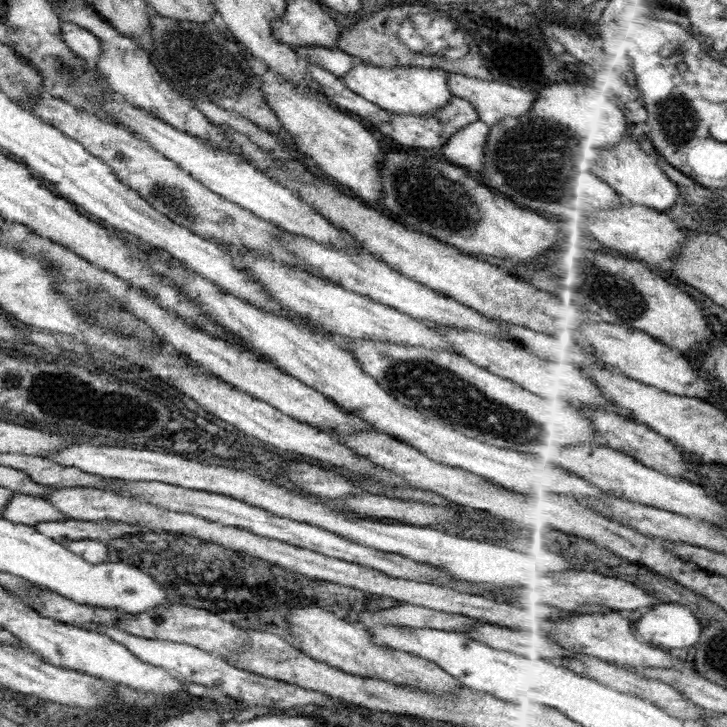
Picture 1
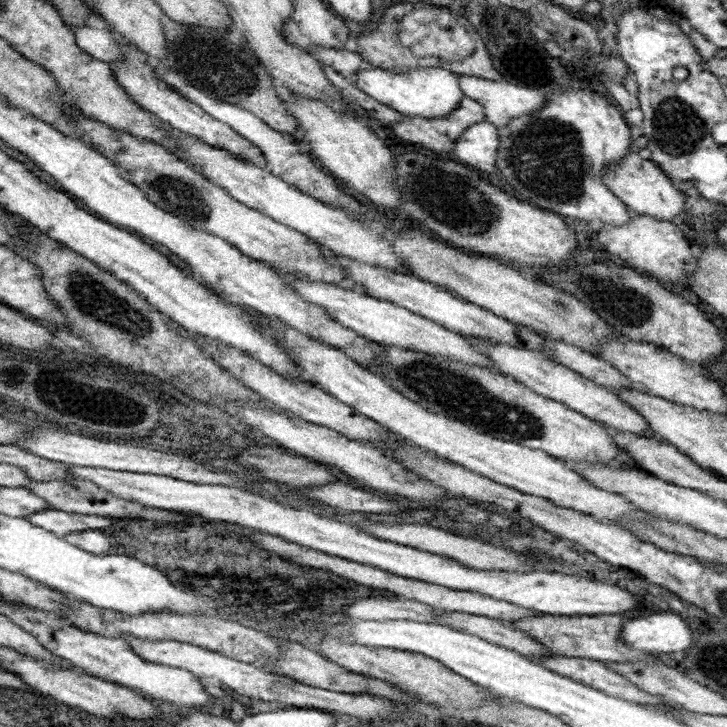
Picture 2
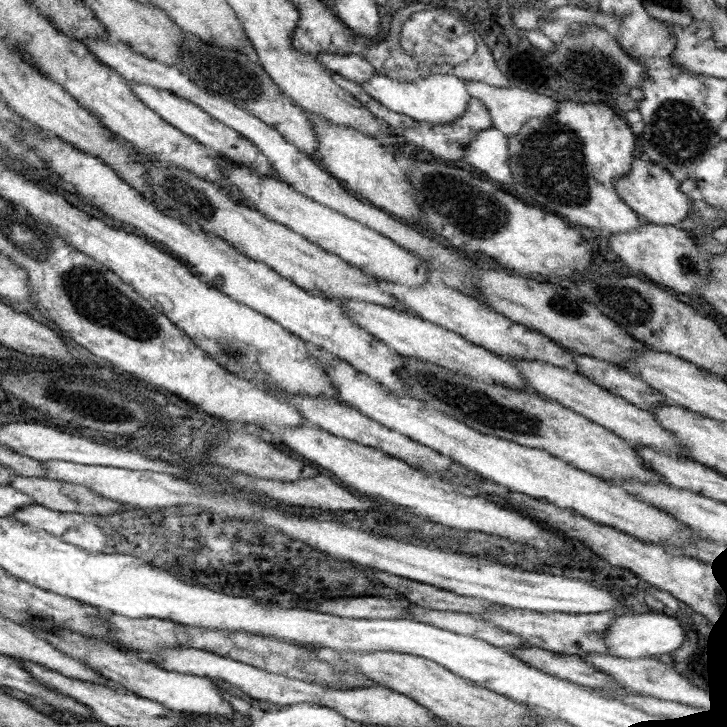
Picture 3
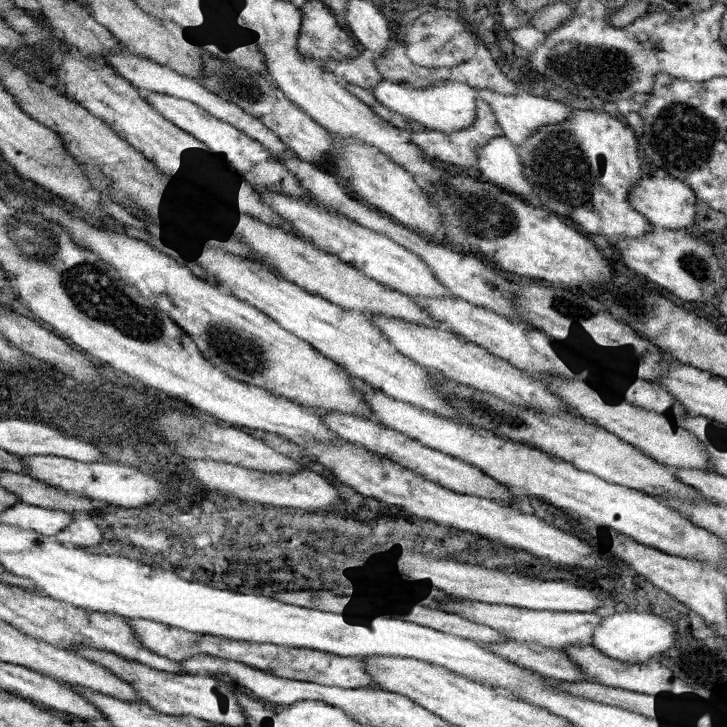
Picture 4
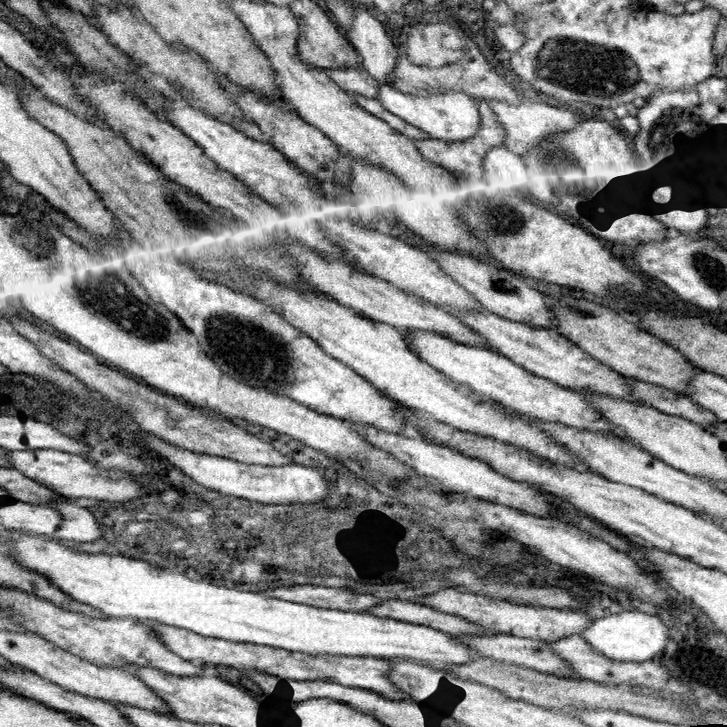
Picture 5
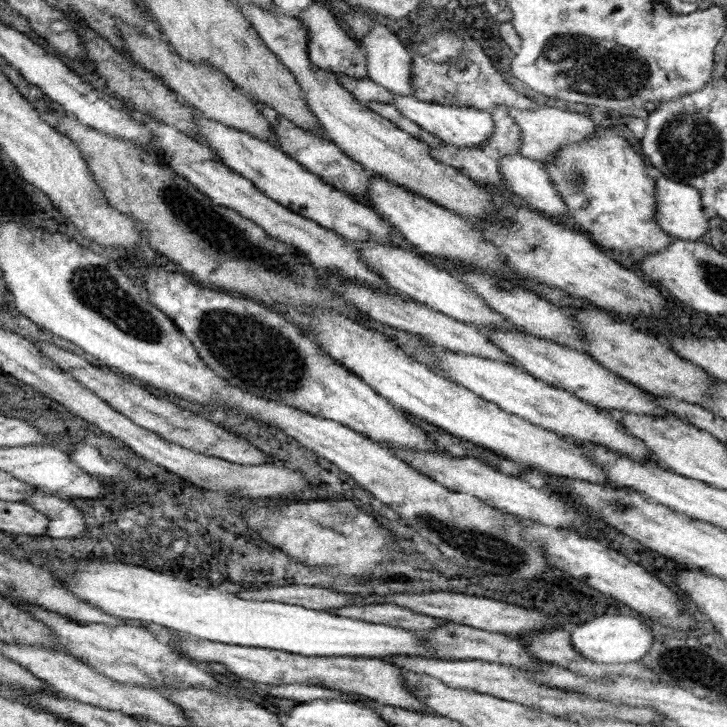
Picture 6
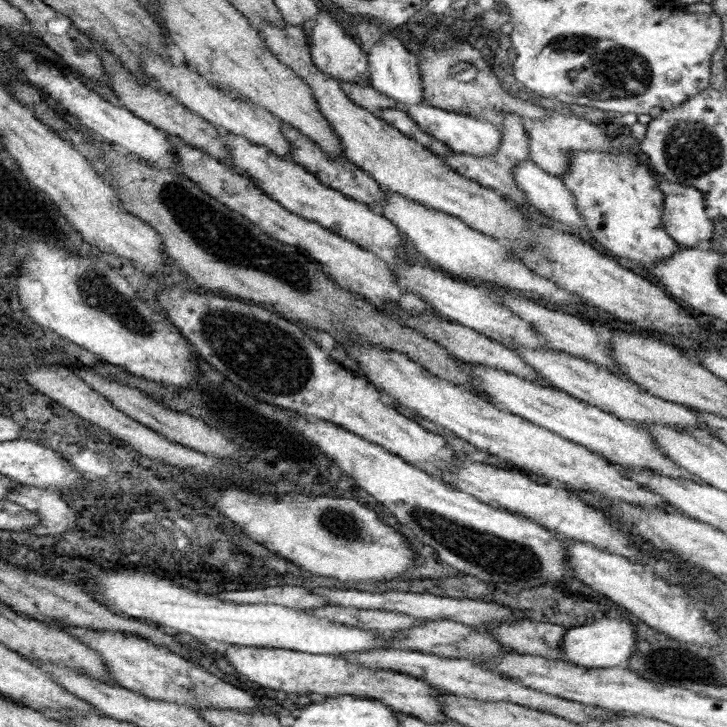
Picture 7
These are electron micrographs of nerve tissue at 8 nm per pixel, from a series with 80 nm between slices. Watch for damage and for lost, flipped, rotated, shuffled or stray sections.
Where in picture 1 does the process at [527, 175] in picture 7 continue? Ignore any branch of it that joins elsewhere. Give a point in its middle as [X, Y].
[467, 148]

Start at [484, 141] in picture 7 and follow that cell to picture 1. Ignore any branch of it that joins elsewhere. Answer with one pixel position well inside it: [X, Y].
[418, 91]

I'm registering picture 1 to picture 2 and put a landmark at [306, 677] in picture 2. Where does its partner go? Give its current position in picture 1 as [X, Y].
[305, 682]

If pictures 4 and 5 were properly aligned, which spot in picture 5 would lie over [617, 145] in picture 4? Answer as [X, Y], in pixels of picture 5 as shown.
[612, 147]

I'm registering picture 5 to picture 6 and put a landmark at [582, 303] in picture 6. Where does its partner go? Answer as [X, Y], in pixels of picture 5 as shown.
[587, 302]

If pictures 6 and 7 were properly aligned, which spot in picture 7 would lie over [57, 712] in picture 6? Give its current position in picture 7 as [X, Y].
[57, 712]

